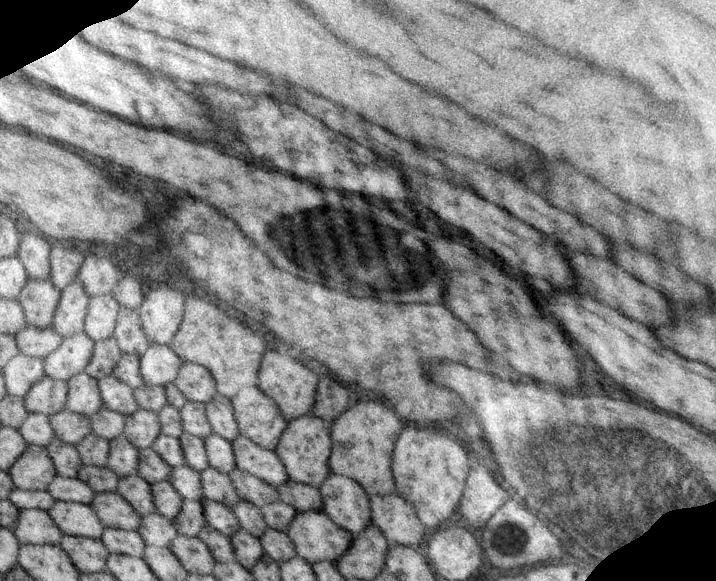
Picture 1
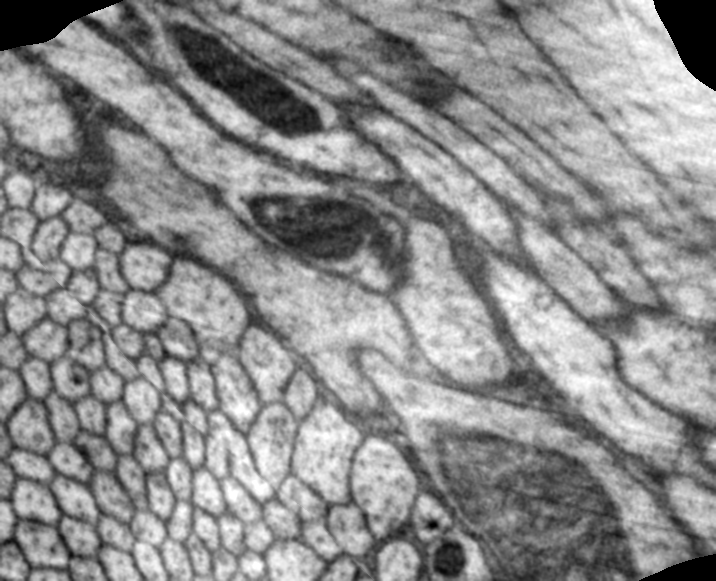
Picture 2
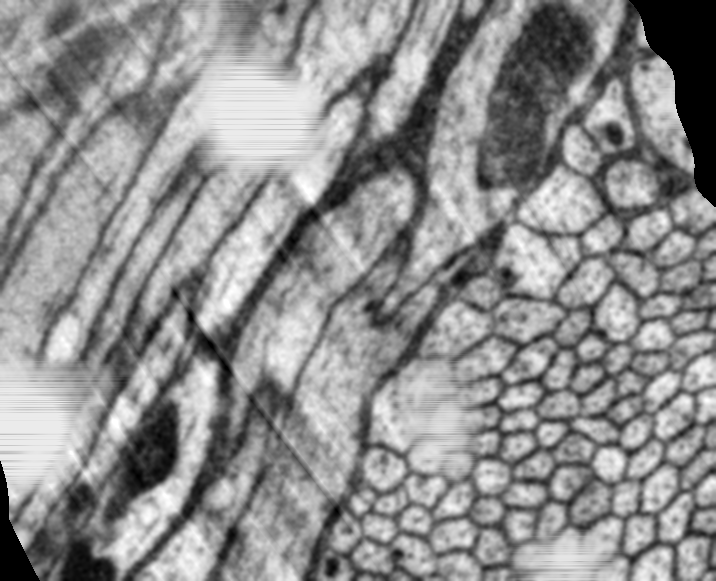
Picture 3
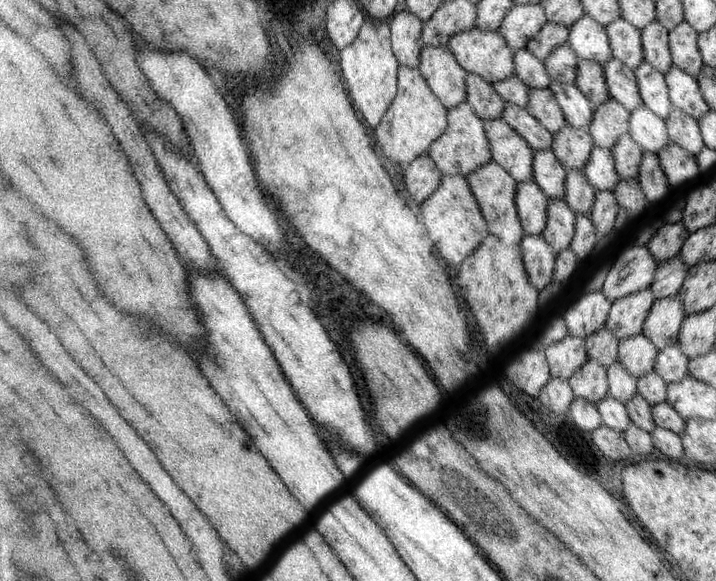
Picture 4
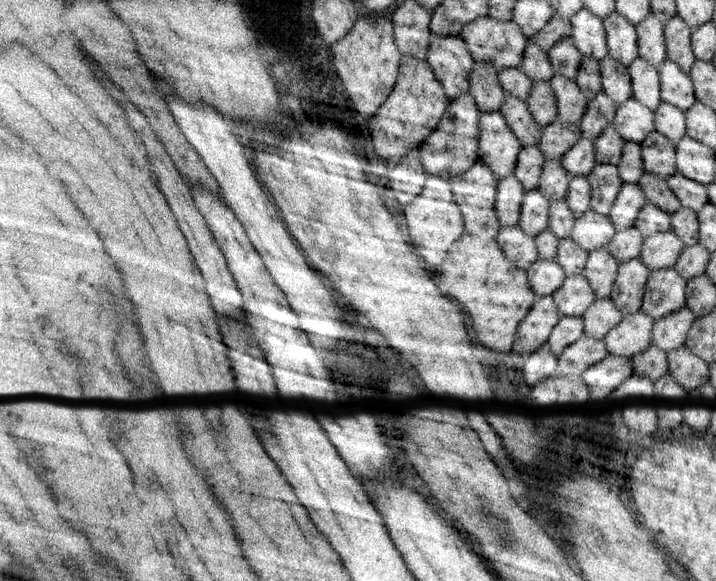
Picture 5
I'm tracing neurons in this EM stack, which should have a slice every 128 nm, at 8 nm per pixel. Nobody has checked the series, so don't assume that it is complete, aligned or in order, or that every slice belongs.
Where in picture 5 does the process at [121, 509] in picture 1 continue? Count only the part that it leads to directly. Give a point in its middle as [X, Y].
[660, 153]

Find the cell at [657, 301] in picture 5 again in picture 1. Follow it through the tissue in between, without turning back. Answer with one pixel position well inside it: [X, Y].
[44, 397]

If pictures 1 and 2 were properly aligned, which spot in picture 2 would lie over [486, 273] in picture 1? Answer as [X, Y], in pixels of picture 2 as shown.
[470, 286]

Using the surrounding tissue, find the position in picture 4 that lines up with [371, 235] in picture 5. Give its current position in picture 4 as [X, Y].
[395, 228]

